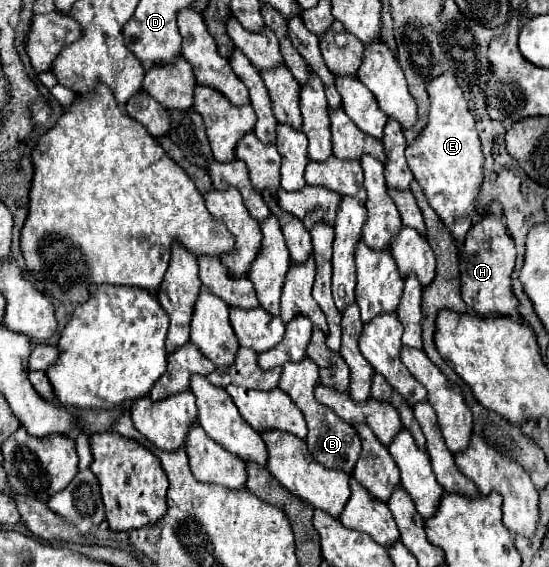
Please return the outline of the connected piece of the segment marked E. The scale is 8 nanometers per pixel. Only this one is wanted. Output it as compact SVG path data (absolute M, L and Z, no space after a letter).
M451 73L435 77L429 85L429 123L425 131L407 147L407 165L423 189L429 205L435 209L451 237L463 245L467 231L475 223L475 201L483 181L483 163L475 117L469 113L463 93Z

